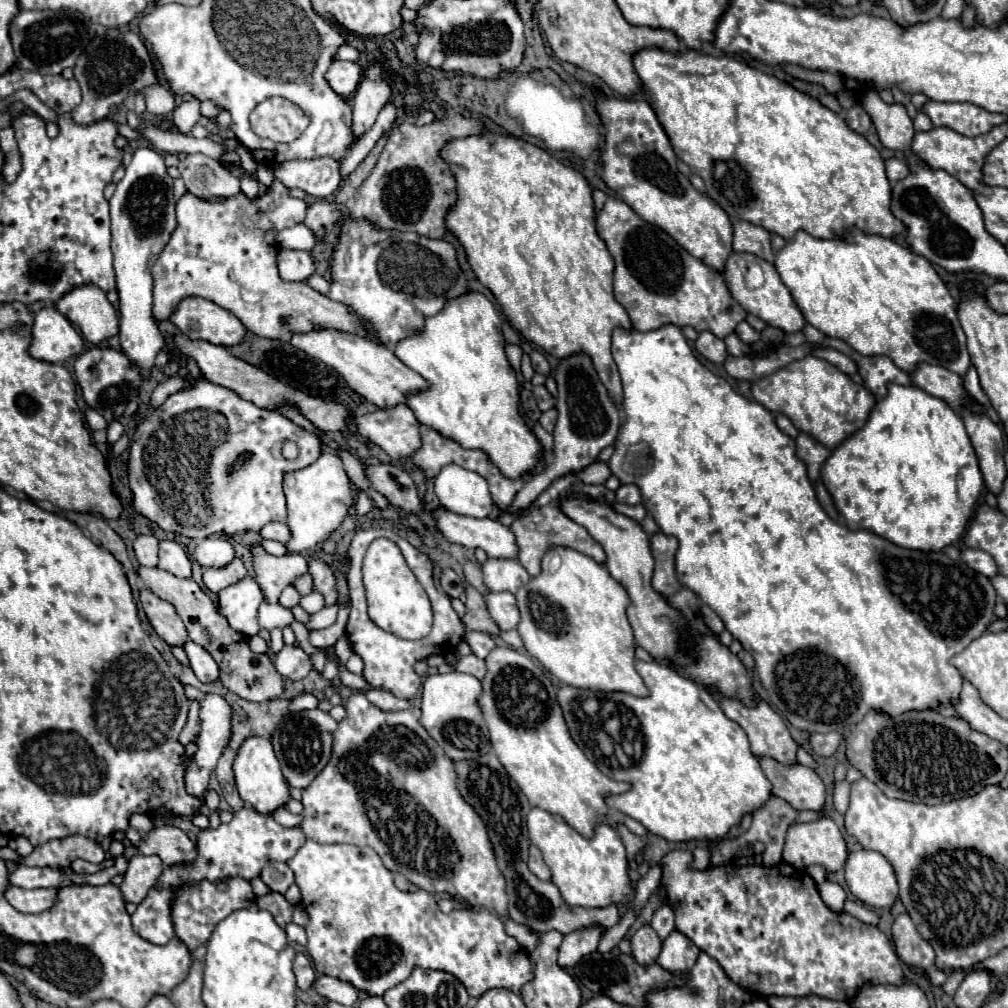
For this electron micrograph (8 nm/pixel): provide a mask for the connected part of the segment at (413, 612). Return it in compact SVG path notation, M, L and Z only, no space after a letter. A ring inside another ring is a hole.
M377 538L369 546L363 560L363 584L367 594L369 616L377 626L405 640L425 638L431 632L431 624L433 624L433 612L427 594L413 578L415 576L409 572L409 566L395 542Z

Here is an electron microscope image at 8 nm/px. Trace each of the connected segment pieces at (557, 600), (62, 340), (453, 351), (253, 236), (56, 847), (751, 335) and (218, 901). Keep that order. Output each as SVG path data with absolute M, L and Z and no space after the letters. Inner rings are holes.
M551 548L545 558L543 558L543 570L539 576L531 578L527 586L523 586L517 594L517 606L521 610L521 622L517 626L521 638L523 638L523 644L527 648L527 652L537 658L561 684L571 684L573 688L591 688L591 690L599 690L599 692L627 692L627 694L633 694L633 696L647 696L647 686L643 684L641 676L637 674L635 670L635 640L633 640L633 632L631 632L631 626L629 626L629 620L627 620L627 608L631 604L629 596L627 596L627 590L617 584L607 568L603 568L601 564L597 564L595 560L591 560L589 556L577 552L577 550L571 550L571 548Z
M45 306L35 314L31 356L45 362L63 362L83 350L83 338L75 326L53 306Z
M469 292L467 296L449 300L439 314L425 318L425 328L421 334L399 340L393 352L403 364L407 364L431 384L429 390L407 398L407 406L421 424L435 428L439 434L455 440L463 448L487 452L491 464L495 464L509 480L519 480L521 476L535 470L543 458L543 446L519 412L519 380L517 372L511 368L505 356L501 318L497 308L483 294Z
M279 178L255 198L239 192L225 198L225 202L209 202L187 192L177 202L177 228L151 268L153 316L157 320L169 320L181 300L199 296L233 312L247 330L263 338L285 342L287 328L311 332L311 328L319 328L319 324L331 324L331 328L347 328L347 332L359 332L359 336L367 336L367 340L379 344L379 336L371 336L371 332L347 312L345 304L329 300L307 284L281 280L275 236L279 230L303 222L305 214L305 200L293 198ZM283 316L291 316L287 328L279 324Z
M69 836L63 840L51 840L43 846L37 846L27 858L21 858L17 864L57 868L68 866L78 858L99 864L105 858L105 854L101 846L95 842L89 842L89 838Z
M741 322L741 324L737 326L735 334L737 334L737 336L739 336L739 340L741 340L741 342L745 342L745 344L753 344L753 342L757 342L757 340L759 340L759 332L755 332L747 322Z
M233 876L227 880L201 880L197 884L185 884L175 888L173 896L173 908L171 908L171 918L173 918L173 928L175 936L189 948L195 950L197 946L205 944L213 932L213 928L227 918L231 912L239 908L251 908L255 904L255 894L253 888L247 880L241 876Z

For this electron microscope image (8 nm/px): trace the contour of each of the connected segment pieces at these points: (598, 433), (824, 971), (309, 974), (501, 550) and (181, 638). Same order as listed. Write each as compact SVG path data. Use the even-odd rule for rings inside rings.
M575 354L571 358L561 360L557 374L555 374L555 382L557 382L557 392L559 392L557 394L557 424L555 424L555 432L553 432L553 436L555 436L555 448L553 448L555 458L549 462L547 470L535 472L523 484L523 488L517 492L515 500L511 502L509 510L505 510L501 514L517 512L519 508L529 506L553 480L561 478L567 472L581 470L587 464L591 464L603 448L607 448L615 442L615 436L619 434L621 412L611 402L605 386L599 382L597 372L595 372L589 356Z
M675 850L671 854L667 854L663 858L663 880L661 884L665 884L667 890L667 898L669 898L669 906L675 912L675 926L679 932L683 932L699 950L703 950L705 954L709 954L711 958L715 958L719 962L719 966L727 972L727 976L739 984L741 988L747 988L747 992L757 994L757 996L823 996L829 1000L843 1000L843 1002L851 1002L855 992L859 992L859 988L867 986L867 984L903 984L903 968L897 960L897 954L891 946L891 940L877 928L877 926L869 926L859 922L857 918L845 914L845 912L831 912L819 892L817 892L817 884L815 880L805 872L805 870L797 870L787 862L781 862L773 868L765 868L765 866L735 866L735 864L727 864L727 866L709 866L707 870L689 870L689 862L691 862L691 852L683 852L683 850ZM783 948L783 956L777 956L777 950Z
M297 954L295 962L293 962L293 972L297 976L297 988L307 990L311 988L313 980L315 980L315 970L311 966L311 958L307 954Z
M443 508L433 510L433 518L437 520L439 532L455 544L465 548L481 548L489 558L505 558L515 560L519 554L519 546L515 544L515 534L509 526L491 518L469 518L447 512Z
M149 588L141 590L141 604L143 604L143 610L145 610L153 630L169 646L183 646L189 640L187 628L185 628L183 620L179 620L179 614L175 612L175 608L171 604L167 604L159 596L155 596Z

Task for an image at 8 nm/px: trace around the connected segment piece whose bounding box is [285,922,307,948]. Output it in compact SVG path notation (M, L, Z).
M287 924L287 928L285 928L285 932L287 932L287 936L289 936L289 940L293 940L293 942L297 942L297 944L301 944L303 948L307 946L307 934L305 934L305 930L301 928L301 926L297 926L297 924Z

